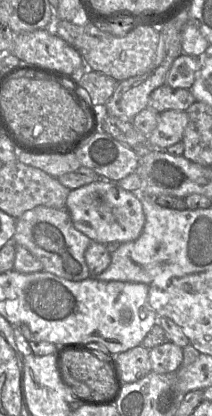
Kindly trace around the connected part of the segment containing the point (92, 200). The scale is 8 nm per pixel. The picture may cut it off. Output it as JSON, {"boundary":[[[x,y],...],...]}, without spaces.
{"boundary":[[[94,181],[70,190],[66,199],[73,225],[92,241],[126,243],[136,240],[145,225],[145,215],[138,193],[129,192],[112,181]]]}

